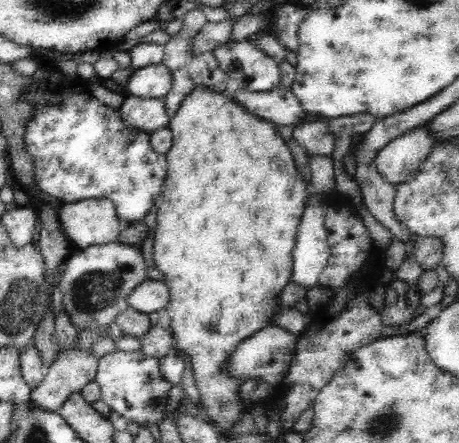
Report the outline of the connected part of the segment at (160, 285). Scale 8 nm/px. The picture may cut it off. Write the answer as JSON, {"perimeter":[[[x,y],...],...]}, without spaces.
{"perimeter":[[[145,279],[129,294],[129,306],[142,313],[163,312],[169,301],[169,285],[161,279]]]}

